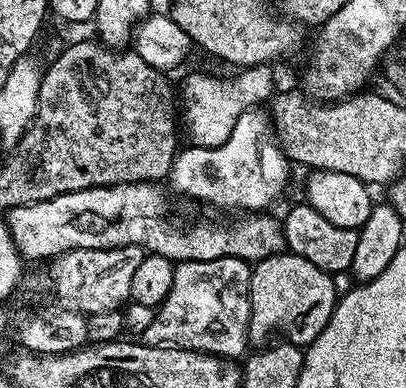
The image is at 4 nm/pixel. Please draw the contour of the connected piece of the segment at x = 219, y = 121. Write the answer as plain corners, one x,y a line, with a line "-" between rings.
257,64
255,67
240,69
232,79
217,78
201,72
191,73
179,86
181,118
189,134
188,141
199,147
217,147
227,140
241,115
256,106
268,103
275,95
274,67

